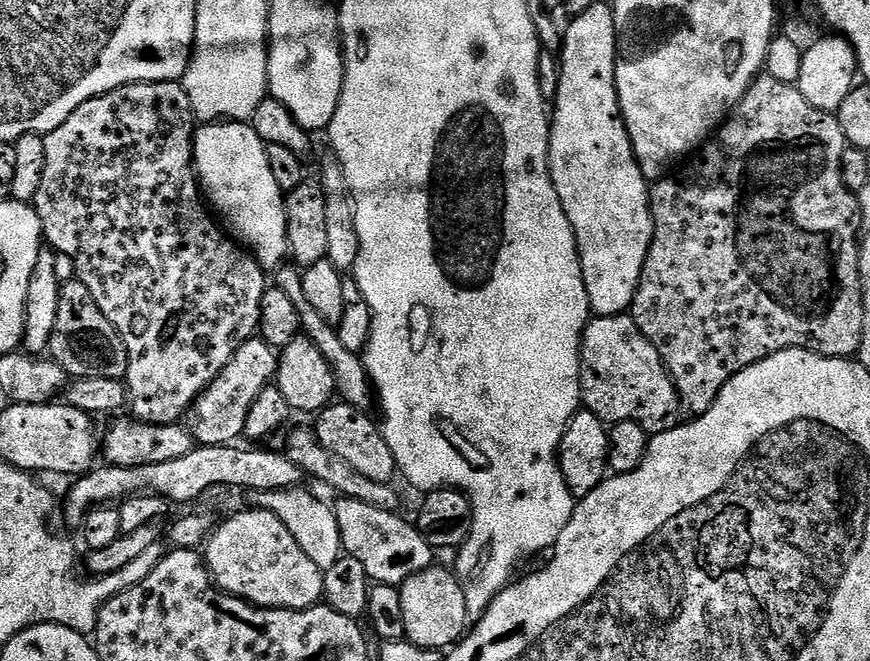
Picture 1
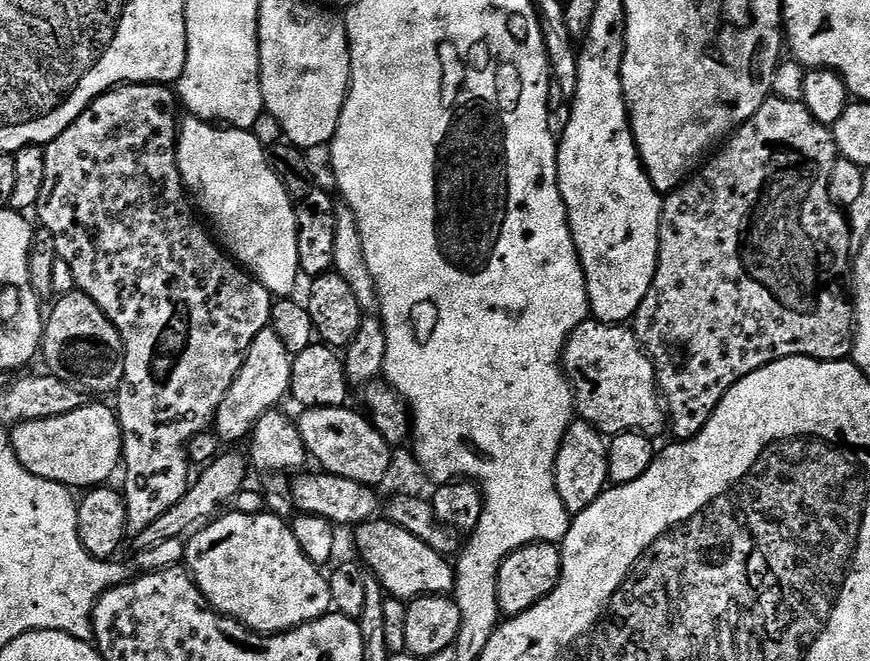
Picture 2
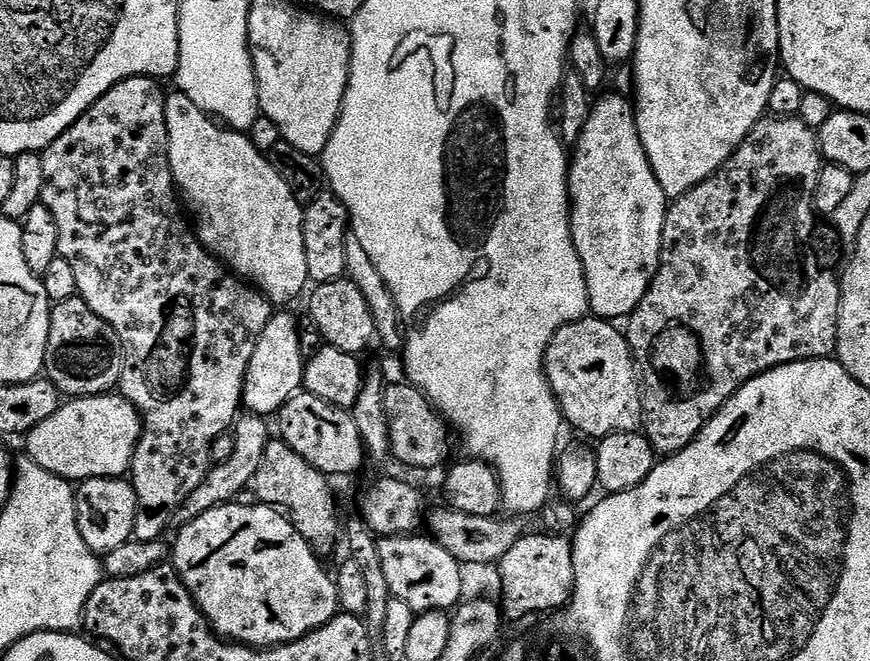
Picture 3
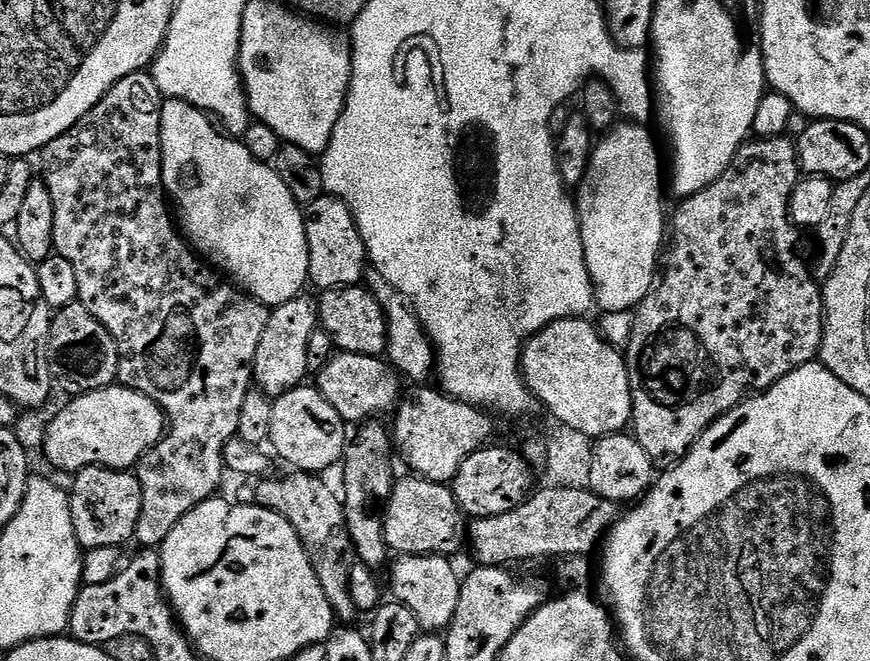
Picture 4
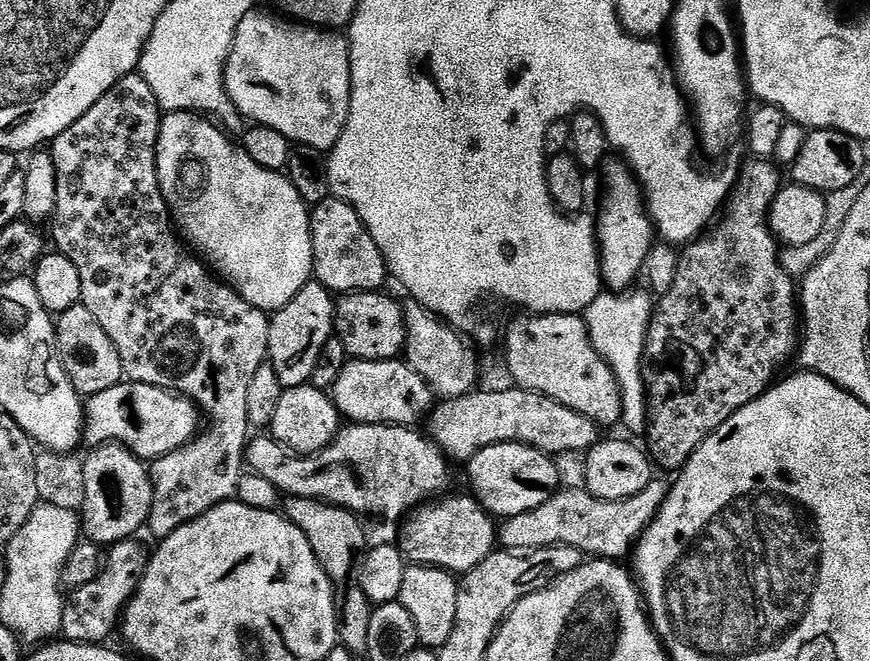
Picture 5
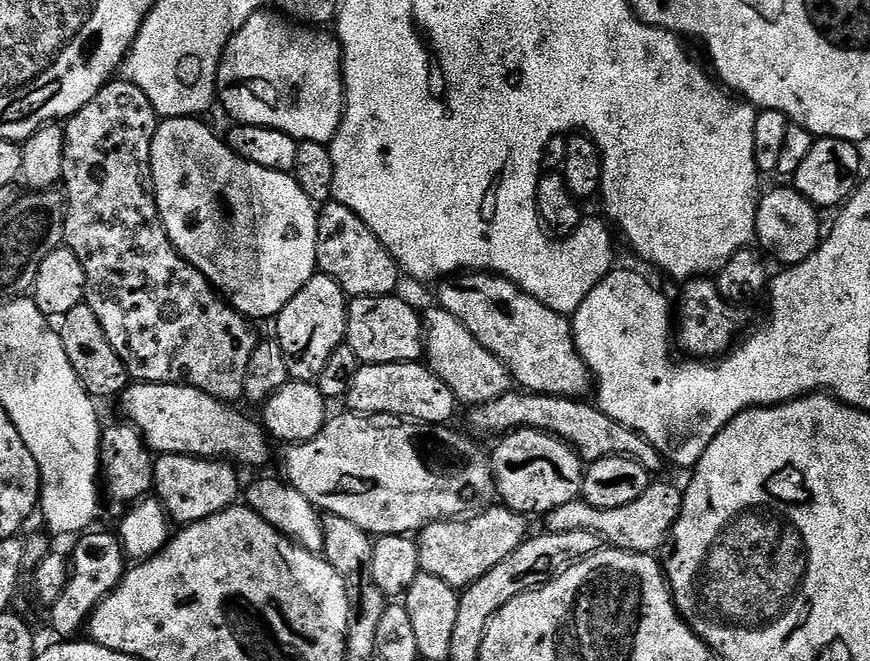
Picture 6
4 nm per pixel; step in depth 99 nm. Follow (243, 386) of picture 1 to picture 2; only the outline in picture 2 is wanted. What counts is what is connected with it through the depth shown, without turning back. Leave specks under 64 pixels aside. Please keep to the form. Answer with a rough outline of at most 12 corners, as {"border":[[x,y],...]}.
{"border":[[269,326],[218,406],[221,441],[251,433],[292,386],[292,358]]}

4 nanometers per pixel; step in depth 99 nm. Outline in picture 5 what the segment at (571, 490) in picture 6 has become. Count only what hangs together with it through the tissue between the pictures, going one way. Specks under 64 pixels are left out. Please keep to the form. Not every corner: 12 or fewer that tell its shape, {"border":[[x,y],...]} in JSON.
{"border":[[529,444],[467,461],[493,518],[526,514],[562,488],[557,461]]}

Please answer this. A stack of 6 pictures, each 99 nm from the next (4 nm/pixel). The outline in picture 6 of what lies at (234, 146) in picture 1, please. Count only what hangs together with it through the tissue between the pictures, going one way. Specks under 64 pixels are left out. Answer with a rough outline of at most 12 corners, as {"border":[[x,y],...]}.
{"border":[[191,116],[159,121],[166,234],[252,322],[317,275],[317,205]]}

